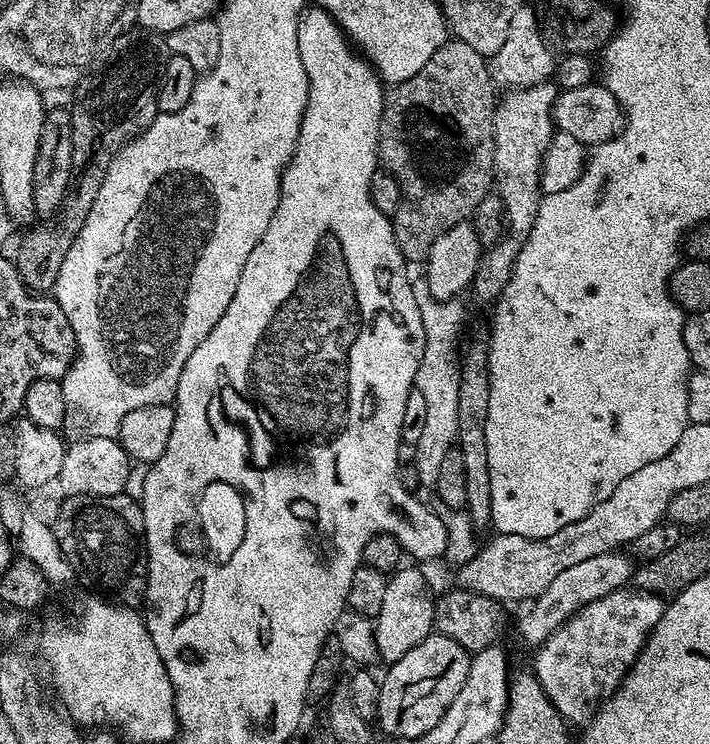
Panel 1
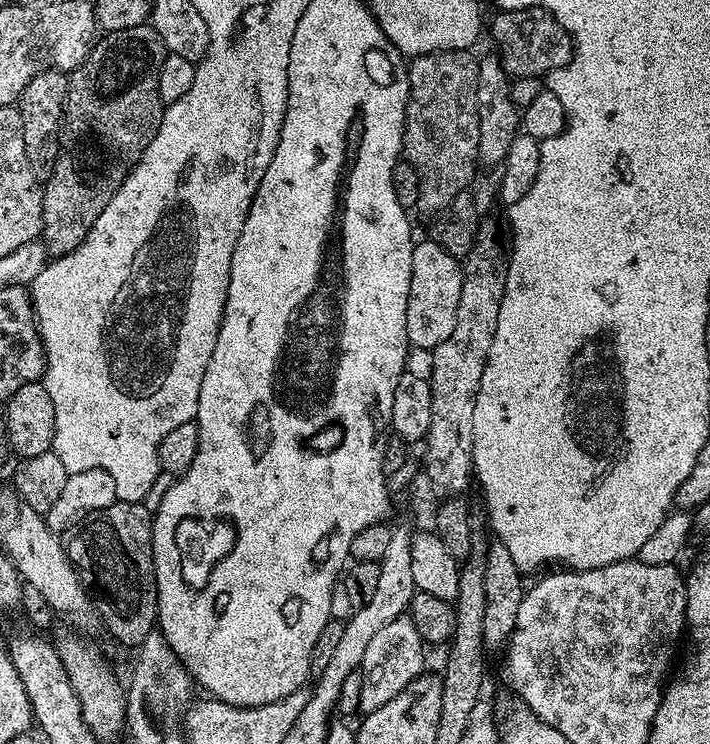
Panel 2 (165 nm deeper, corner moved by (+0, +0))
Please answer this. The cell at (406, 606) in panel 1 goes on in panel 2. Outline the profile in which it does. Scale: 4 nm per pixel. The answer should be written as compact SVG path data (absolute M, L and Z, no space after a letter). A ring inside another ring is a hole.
M405 614L392 620L378 634L374 634L370 646L366 650L366 658L362 658L358 671L362 674L362 698L360 712L367 714L386 706L392 698L402 694L406 686L417 680L425 671L424 651L426 645L421 640L418 630L414 630L412 617Z

